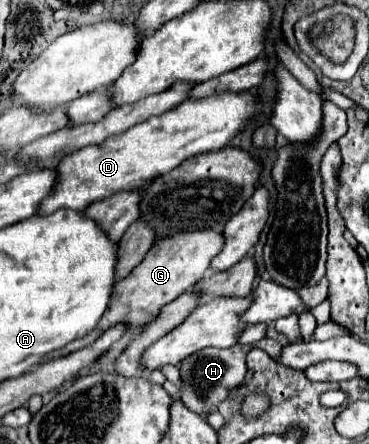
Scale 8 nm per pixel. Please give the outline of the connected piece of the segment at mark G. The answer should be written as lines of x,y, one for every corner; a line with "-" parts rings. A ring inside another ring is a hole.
207,230
207,232
185,232
183,236
173,236
173,238
161,240
159,244
155,244
147,252
143,262
127,278
123,278
121,282
117,282
113,286
109,306
103,314
103,320
99,320
99,324
95,326
93,334
83,336
79,340
73,340
71,344
67,344
61,350
49,352
45,360
67,356
73,350
83,348
83,346
91,344
93,340
97,340
101,332
105,332
117,324
125,324
127,328
143,328
145,324
149,324
151,320
157,318
157,314
161,312
163,306
167,306
175,298
179,298
183,292
191,290
203,278
211,260
215,258
215,254
221,252
221,248
223,248
223,236
215,234
211,230

